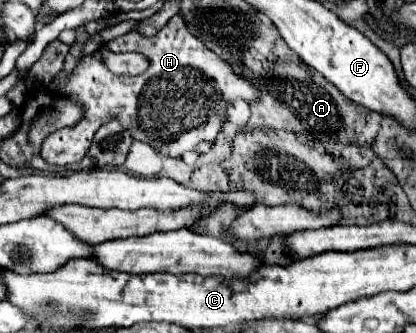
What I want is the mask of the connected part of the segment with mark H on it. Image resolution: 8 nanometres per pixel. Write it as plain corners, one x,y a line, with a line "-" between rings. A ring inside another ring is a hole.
179,16
171,18
153,38
143,38
137,32
123,34
117,40
107,42
107,50
143,54
149,58
149,68
139,76
123,78
111,74
107,66
103,66
99,50
85,56
73,70
65,88
61,88
61,94
83,106
83,118
75,126
53,132
43,142
41,156
47,164
65,166
81,162
99,126
109,122
113,116
131,130
135,140
143,140
161,152
169,150
169,156
181,156
183,152
195,150
201,142
211,144
215,140
221,124
217,120
217,112
225,108
225,102
231,98
241,98
245,102
257,100
257,88
237,76
229,64
189,34
183,18

